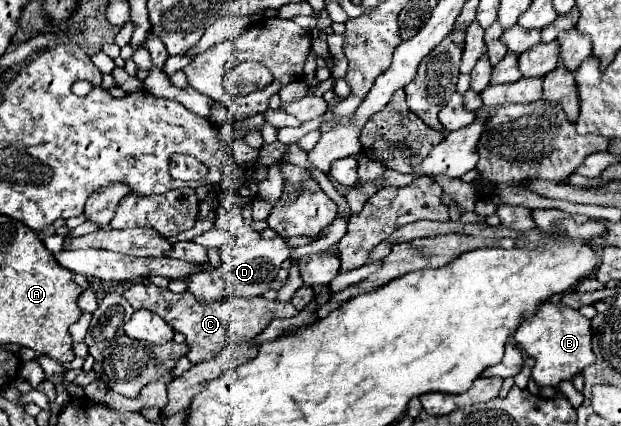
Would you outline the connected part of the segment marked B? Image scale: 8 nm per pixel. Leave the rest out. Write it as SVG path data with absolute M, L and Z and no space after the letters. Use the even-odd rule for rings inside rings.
M544 302L536 308L534 314L524 316L522 324L514 334L516 342L528 356L536 360L532 368L532 378L538 386L558 386L564 380L572 380L582 374L584 368L594 364L592 352L592 328L590 320L584 318L578 310L572 310L564 304Z

